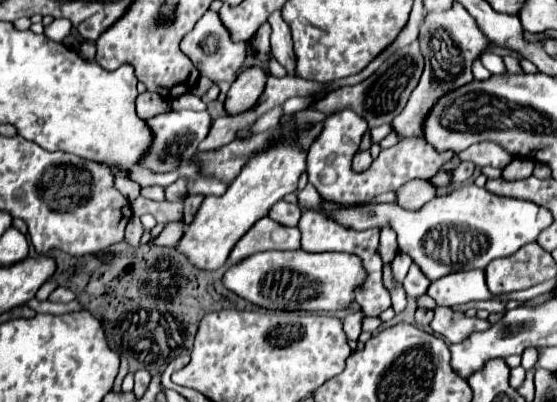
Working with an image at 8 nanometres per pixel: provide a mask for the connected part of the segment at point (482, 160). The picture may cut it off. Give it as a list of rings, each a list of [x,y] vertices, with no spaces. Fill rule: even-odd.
[[[481,142],[475,146],[469,146],[467,150],[457,154],[459,160],[471,160],[479,168],[483,166],[495,166],[495,168],[505,168],[509,162],[513,162],[513,156],[507,154],[499,144],[493,142]]]

